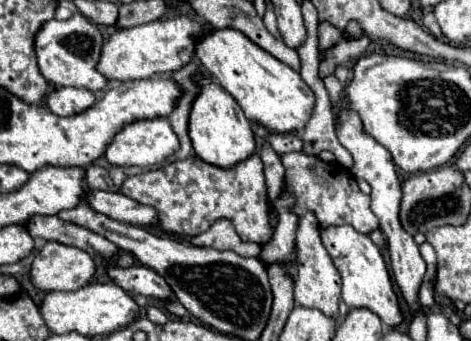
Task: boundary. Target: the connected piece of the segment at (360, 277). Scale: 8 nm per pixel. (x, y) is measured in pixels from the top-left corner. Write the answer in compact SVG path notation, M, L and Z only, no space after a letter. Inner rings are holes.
M330 225L320 231L322 245L332 257L336 269L342 275L342 299L348 307L366 307L374 311L386 325L398 325L402 321L398 297L394 295L390 275L386 269L386 263L378 251L378 247L372 243L372 239L364 233L358 233L350 225Z

